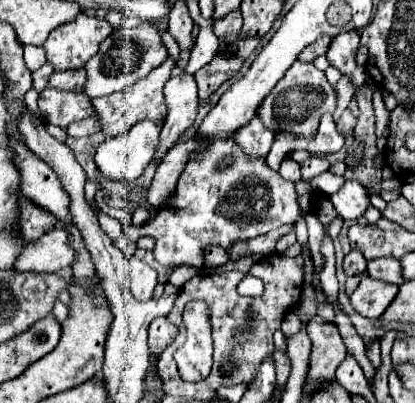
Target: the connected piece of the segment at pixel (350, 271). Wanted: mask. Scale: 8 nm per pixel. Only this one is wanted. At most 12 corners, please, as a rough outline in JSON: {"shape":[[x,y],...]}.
{"shape":[[360,249],[344,257],[346,275],[362,273],[366,259]]}

